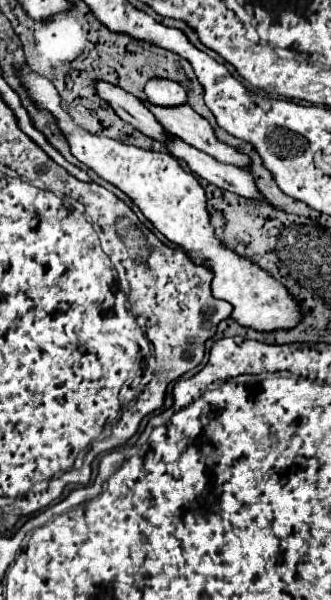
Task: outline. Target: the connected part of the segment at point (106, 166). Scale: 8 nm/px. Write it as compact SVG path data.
M28 65L18 67L18 77L22 87L28 91L34 107L40 111L52 113L60 133L66 137L70 145L70 153L92 169L98 177L112 183L120 191L124 191L134 205L142 211L142 215L172 243L186 251L194 263L206 265L214 279L212 279L212 295L216 299L228 301L234 311L232 319L248 329L254 331L278 331L278 329L294 329L302 321L302 309L292 293L278 283L270 273L260 269L258 265L250 263L250 259L240 257L232 249L228 249L220 239L214 235L214 227L210 225L208 209L206 209L206 191L198 183L192 173L186 173L178 159L170 153L156 153L146 151L140 147L126 145L116 139L98 137L76 125L76 121L68 115L62 107L60 93L50 83L50 79L42 77Z

